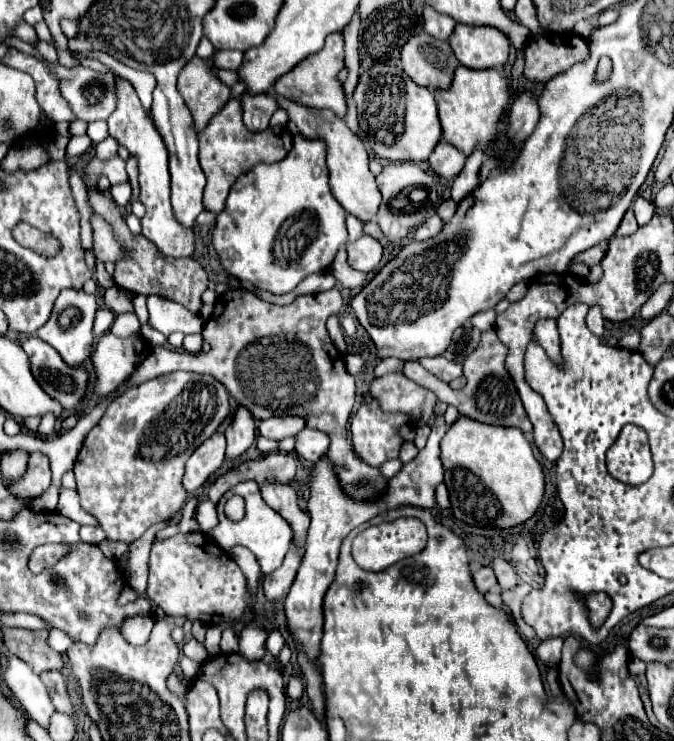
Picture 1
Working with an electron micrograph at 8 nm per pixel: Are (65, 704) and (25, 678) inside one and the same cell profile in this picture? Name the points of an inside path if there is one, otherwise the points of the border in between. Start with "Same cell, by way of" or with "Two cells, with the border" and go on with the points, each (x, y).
Two cells, with the border (39, 675), (39, 678), (43, 681), (43, 684), (46, 686), (47, 692), (49, 693), (51, 702), (53, 703), (54, 709), (56, 709), (56, 711)

